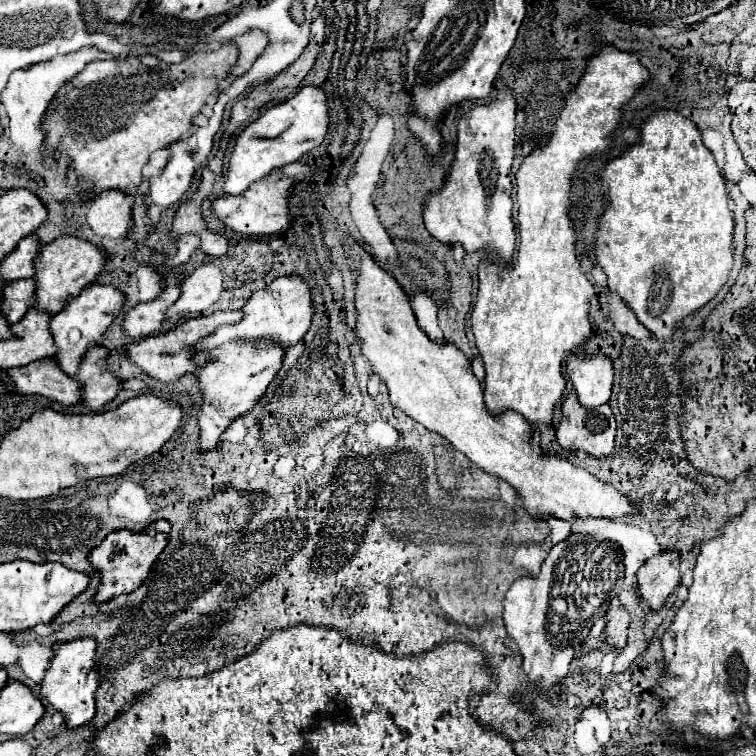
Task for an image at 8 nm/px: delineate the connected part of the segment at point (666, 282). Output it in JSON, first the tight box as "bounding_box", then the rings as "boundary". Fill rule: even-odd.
{"bounding_box":[594,108,734,338],"boundary":[[[660,108],[656,112],[652,112],[640,126],[640,140],[632,146],[628,146],[618,158],[612,158],[604,164],[604,168],[598,174],[598,180],[602,184],[608,186],[606,198],[604,198],[604,212],[598,216],[598,232],[596,232],[596,242],[594,242],[594,258],[600,264],[600,268],[606,274],[608,280],[608,288],[618,292],[618,296],[632,308],[632,312],[636,314],[636,318],[658,338],[670,338],[672,330],[676,324],[680,324],[680,320],[684,320],[686,316],[690,316],[692,312],[700,310],[706,302],[710,302],[716,292],[726,284],[728,274],[734,266],[734,256],[732,256],[732,232],[734,232],[734,218],[730,212],[730,196],[728,196],[728,188],[726,182],[716,166],[716,160],[712,156],[712,152],[702,144],[700,138],[700,130],[696,128],[696,124],[692,120],[688,120],[686,116],[682,116],[678,110],[668,110],[668,108]]]}

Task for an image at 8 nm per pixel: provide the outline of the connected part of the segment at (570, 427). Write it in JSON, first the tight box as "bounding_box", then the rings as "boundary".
{"bounding_box":[556,394,616,456],"boundary":[[[570,394],[562,404],[562,420],[556,426],[556,440],[564,450],[584,450],[590,456],[610,456],[614,452],[616,420],[608,404],[596,410],[586,410],[576,402],[576,394]]]}

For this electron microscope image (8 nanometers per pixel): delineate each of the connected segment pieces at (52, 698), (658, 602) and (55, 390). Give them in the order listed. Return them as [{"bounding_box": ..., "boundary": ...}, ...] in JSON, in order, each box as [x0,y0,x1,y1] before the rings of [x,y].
[{"bounding_box":[40,638,98,728],"boundary":[[[78,638],[70,642],[52,644],[50,668],[40,682],[40,696],[46,698],[56,712],[66,718],[66,728],[78,728],[94,718],[94,692],[98,686],[98,672],[94,670],[94,642],[92,638]]]},{"bounding_box":[636,552,680,612],"boundary":[[[662,552],[652,556],[636,572],[636,580],[638,580],[638,592],[642,600],[648,604],[652,612],[658,612],[664,606],[666,598],[680,584],[678,554]]]},{"bounding_box":[6,358,80,406],"boundary":[[[52,358],[36,360],[20,368],[8,368],[6,374],[6,378],[14,384],[14,394],[38,394],[64,406],[80,402],[80,384],[60,372]]]}]

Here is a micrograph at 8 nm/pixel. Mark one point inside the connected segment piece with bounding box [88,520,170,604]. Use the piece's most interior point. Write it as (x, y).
(122, 561)

